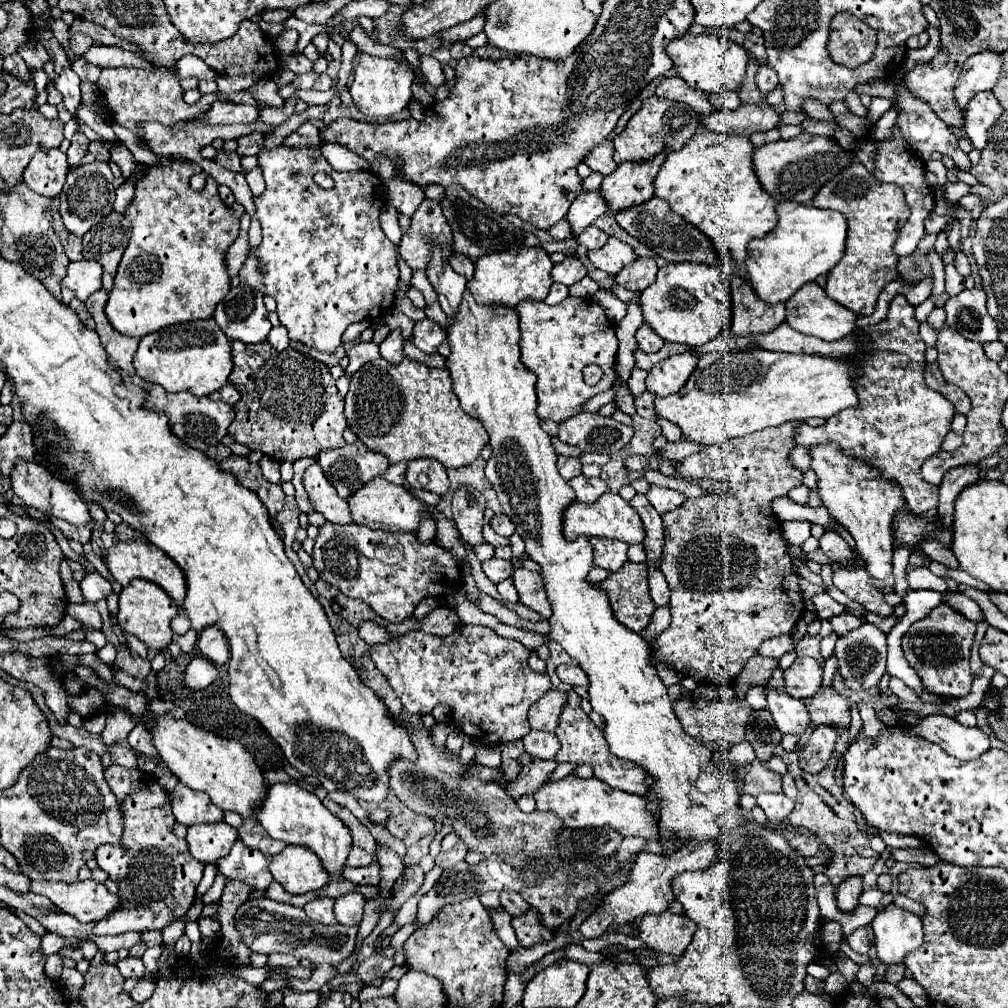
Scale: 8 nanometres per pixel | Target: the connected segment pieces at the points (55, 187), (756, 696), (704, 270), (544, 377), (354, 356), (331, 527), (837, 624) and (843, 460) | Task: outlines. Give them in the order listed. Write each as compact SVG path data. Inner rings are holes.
M48 149L48 151L38 151L28 167L24 169L22 181L38 195L44 197L56 197L68 175L68 163L66 163L66 153L60 149Z
M750 687L746 693L746 701L754 707L754 709L764 709L766 707L766 697L764 697L764 687Z
M668 263L658 269L656 283L640 293L644 321L664 339L700 347L720 335L732 321L730 283L720 267L700 263Z
M566 297L558 305L546 305L544 301L524 301L516 307L520 317L520 351L522 351L522 363L538 377L536 381L536 393L538 393L538 417L540 419L552 419L556 423L562 423L568 417L574 417L578 413L584 413L584 405L598 393L610 389L616 381L616 353L618 353L618 339L614 325L604 315L604 309L590 301L590 299L578 299L578 297ZM596 363L602 367L604 377L598 385L590 387L584 383L584 367Z
M358 343L358 345L354 345L350 351L348 351L348 359L350 359L350 365L346 367L346 371L344 371L344 375L346 377L350 377L352 373L356 373L366 361L374 361L374 359L378 359L380 357L380 353L378 353L378 345L376 343Z
M324 523L316 537L312 559L324 581L348 597L362 599L392 623L412 615L424 597L446 597L462 585L458 561L434 541L428 545L420 543L414 533L374 531L356 523Z
M842 613L842 615L838 615L838 617L832 617L830 623L832 623L832 629L834 629L838 635L844 635L844 633L860 627L860 625L862 625L862 619L856 617L856 615L852 615L852 613Z
M834 445L812 447L812 469L818 475L818 495L824 501L824 507L852 533L856 541L856 551L866 563L864 569L870 577L886 581L892 575L892 519L896 511L906 511L906 499L900 485L884 479L880 471L870 467L864 461L844 455Z

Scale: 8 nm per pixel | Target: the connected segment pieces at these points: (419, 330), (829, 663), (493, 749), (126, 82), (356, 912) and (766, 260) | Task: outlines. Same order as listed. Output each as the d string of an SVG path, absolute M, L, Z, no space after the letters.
M422 319L414 325L412 341L422 353L428 353L428 355L438 353L438 347L442 345L444 339L446 339L446 333L442 331L442 327L430 319Z
M832 654L829 659L825 662L823 666L823 680L821 687L831 685L833 681L834 674L837 671L838 661L834 654Z
M480 745L476 751L476 757L474 757L474 763L488 765L488 767L500 767L502 765L502 749L496 745L490 745L490 747Z
M114 67L114 69L102 69L98 79L98 91L102 93L102 99L110 107L110 113L114 117L120 115L120 119L112 119L116 125L126 127L134 131L140 139L144 137L142 125L148 121L156 121L162 125L176 125L178 121L192 119L198 113L206 111L212 105L212 97L202 97L196 105L186 105L182 99L182 87L178 79L170 73L172 67L162 67L158 71L146 71L146 69L126 69L126 67Z
M346 893L336 899L334 915L340 925L360 925L364 911L364 895L362 893Z
M792 201L778 203L778 223L762 239L752 239L746 255L748 281L766 303L788 301L804 283L826 275L844 255L848 219L838 211L816 209Z

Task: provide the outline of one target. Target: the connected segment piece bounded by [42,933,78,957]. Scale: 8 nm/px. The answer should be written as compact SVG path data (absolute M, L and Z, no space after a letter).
M48 933L42 937L42 955L44 957L50 957L54 953L58 953L62 947L68 947L68 945L78 945L78 939L70 939L70 937L58 937L54 933Z

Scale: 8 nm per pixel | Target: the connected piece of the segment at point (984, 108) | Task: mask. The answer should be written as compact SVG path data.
M978 93L968 101L966 107L966 135L970 137L972 145L976 149L984 149L986 147L986 139L988 139L988 129L998 121L998 117L1002 115L1002 107L1000 101L990 95L990 93Z

